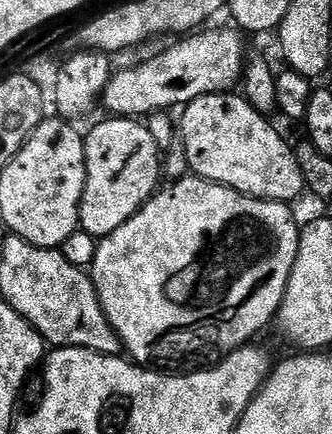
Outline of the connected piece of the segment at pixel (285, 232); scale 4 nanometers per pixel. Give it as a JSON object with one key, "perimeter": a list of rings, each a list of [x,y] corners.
{"perimeter":[[[188,176],[164,185],[133,217],[117,232],[99,242],[93,264],[89,268],[95,291],[99,297],[101,308],[115,329],[119,341],[125,347],[126,353],[138,365],[148,368],[158,368],[160,371],[182,371],[184,368],[207,368],[218,363],[220,359],[238,350],[252,341],[254,334],[259,334],[267,325],[272,325],[273,319],[279,313],[279,305],[289,284],[289,276],[293,272],[293,264],[297,260],[299,251],[299,231],[301,227],[295,222],[291,214],[291,206],[285,202],[266,202],[260,198],[250,198],[241,192],[229,189],[216,182],[207,182],[204,178]]]}

